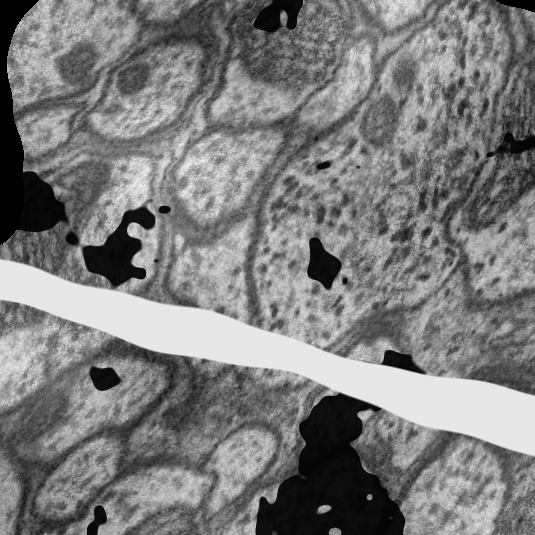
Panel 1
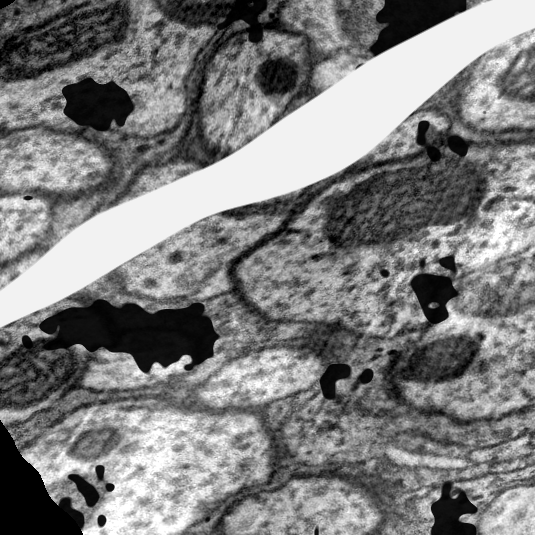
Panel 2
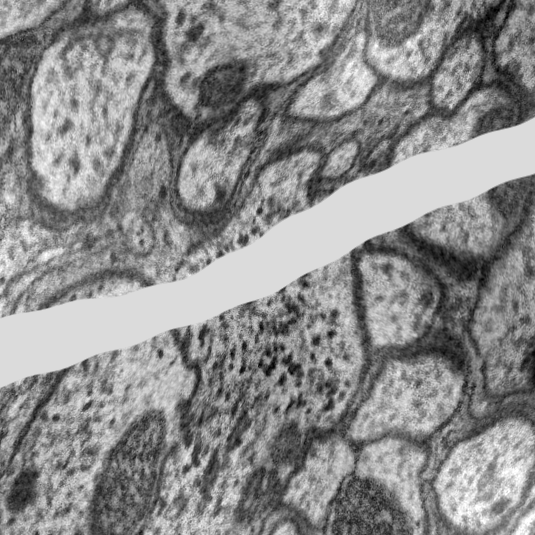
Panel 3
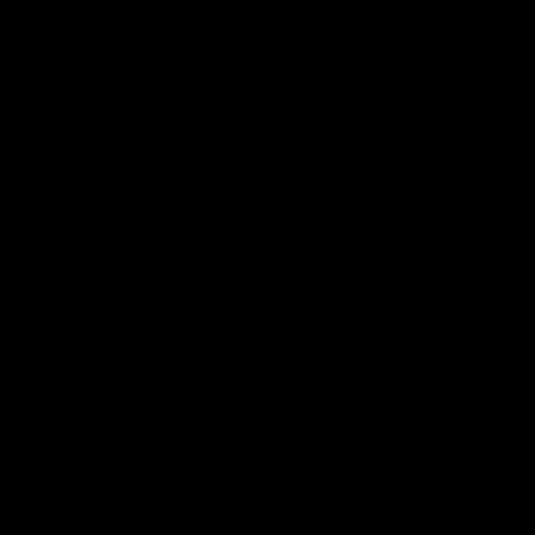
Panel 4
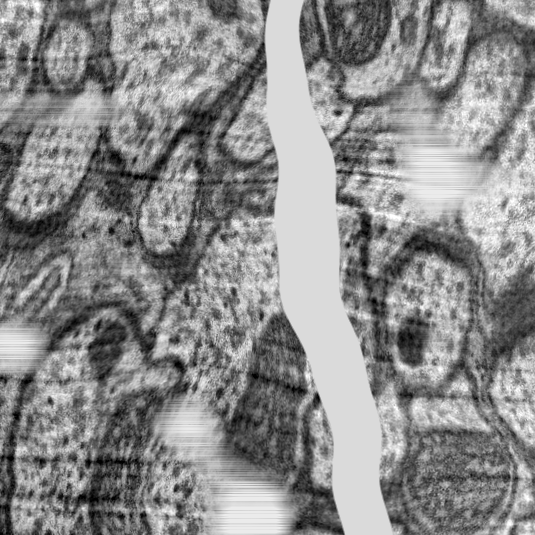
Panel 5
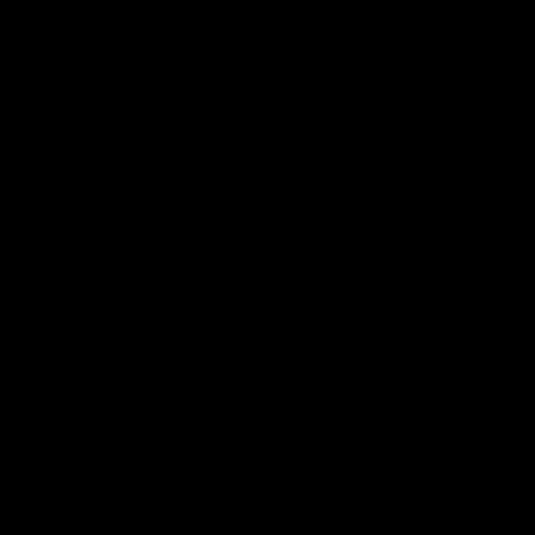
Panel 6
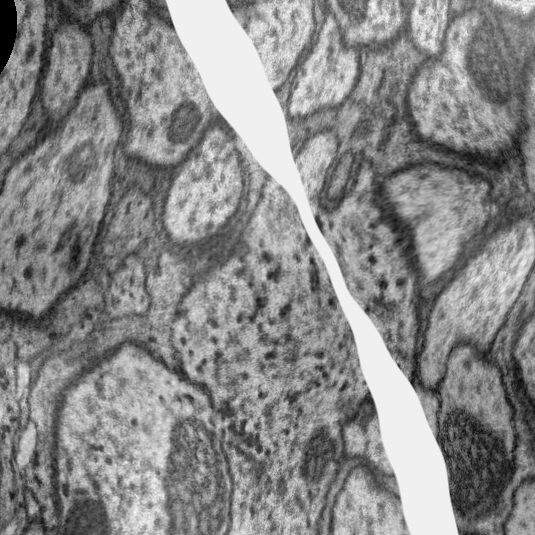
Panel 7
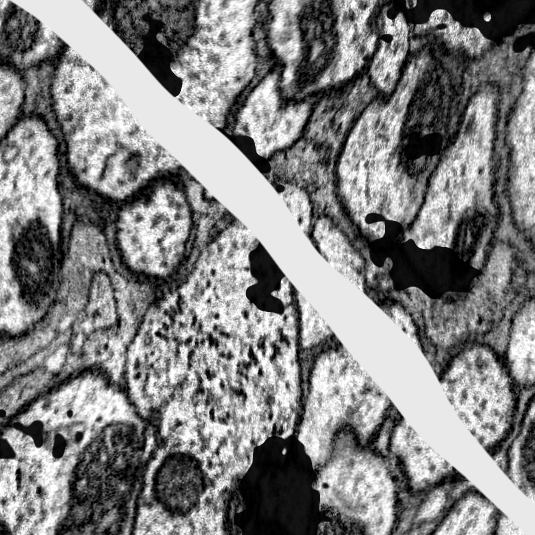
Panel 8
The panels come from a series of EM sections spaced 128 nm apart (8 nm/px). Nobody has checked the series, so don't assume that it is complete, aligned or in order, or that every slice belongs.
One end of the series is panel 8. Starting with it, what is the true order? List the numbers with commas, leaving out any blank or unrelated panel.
8, 7, 3, 1, 5, 2

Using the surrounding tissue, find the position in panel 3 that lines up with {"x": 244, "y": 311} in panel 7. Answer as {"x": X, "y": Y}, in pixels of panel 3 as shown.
{"x": 243, "y": 318}

